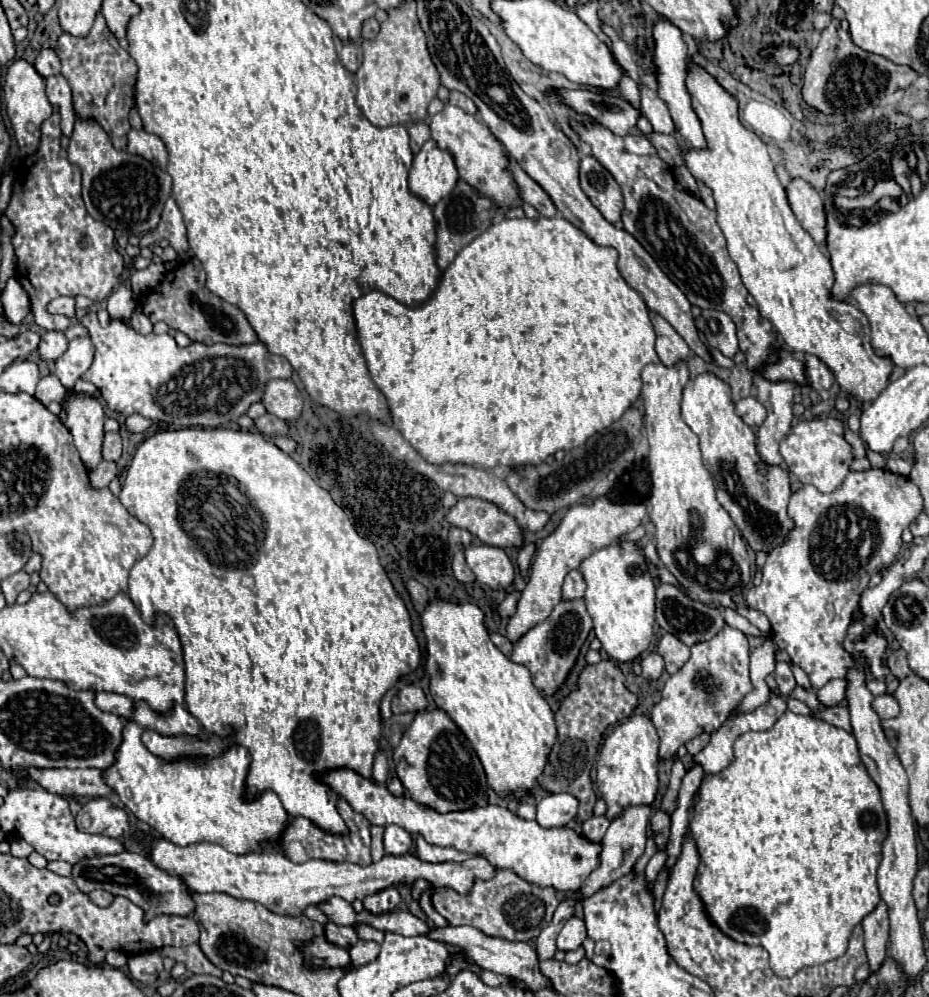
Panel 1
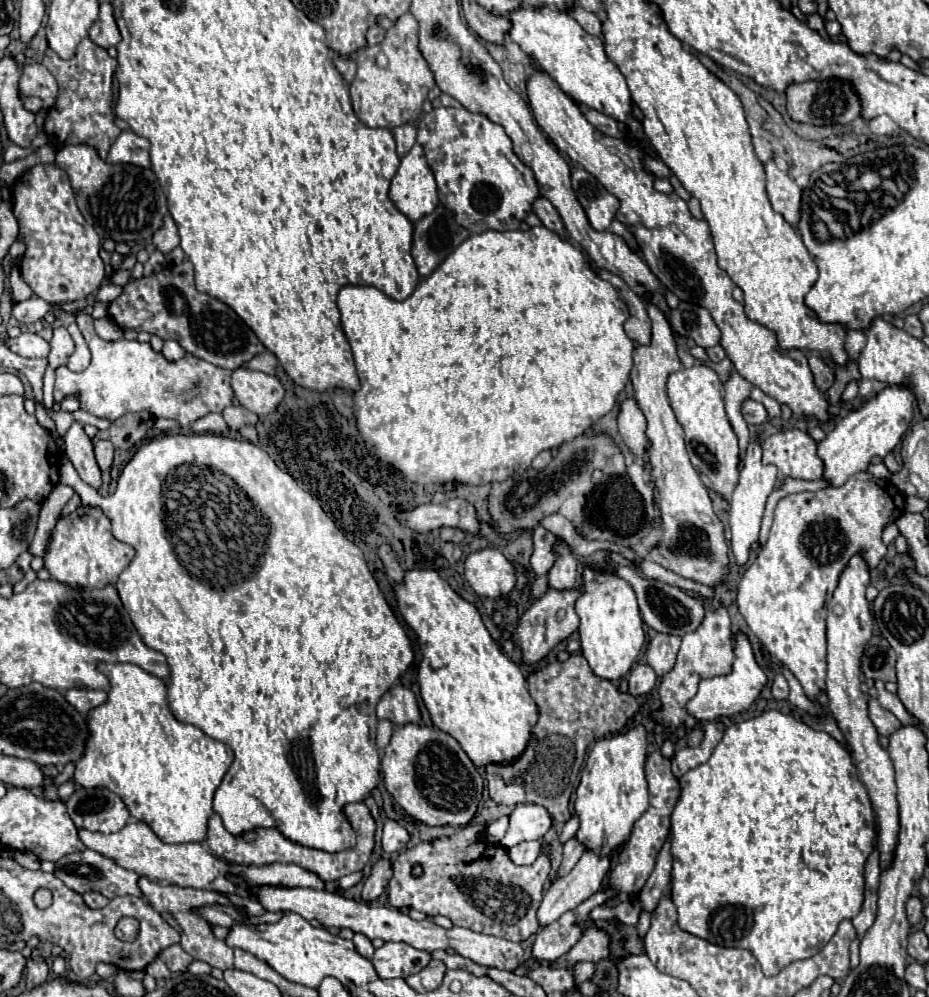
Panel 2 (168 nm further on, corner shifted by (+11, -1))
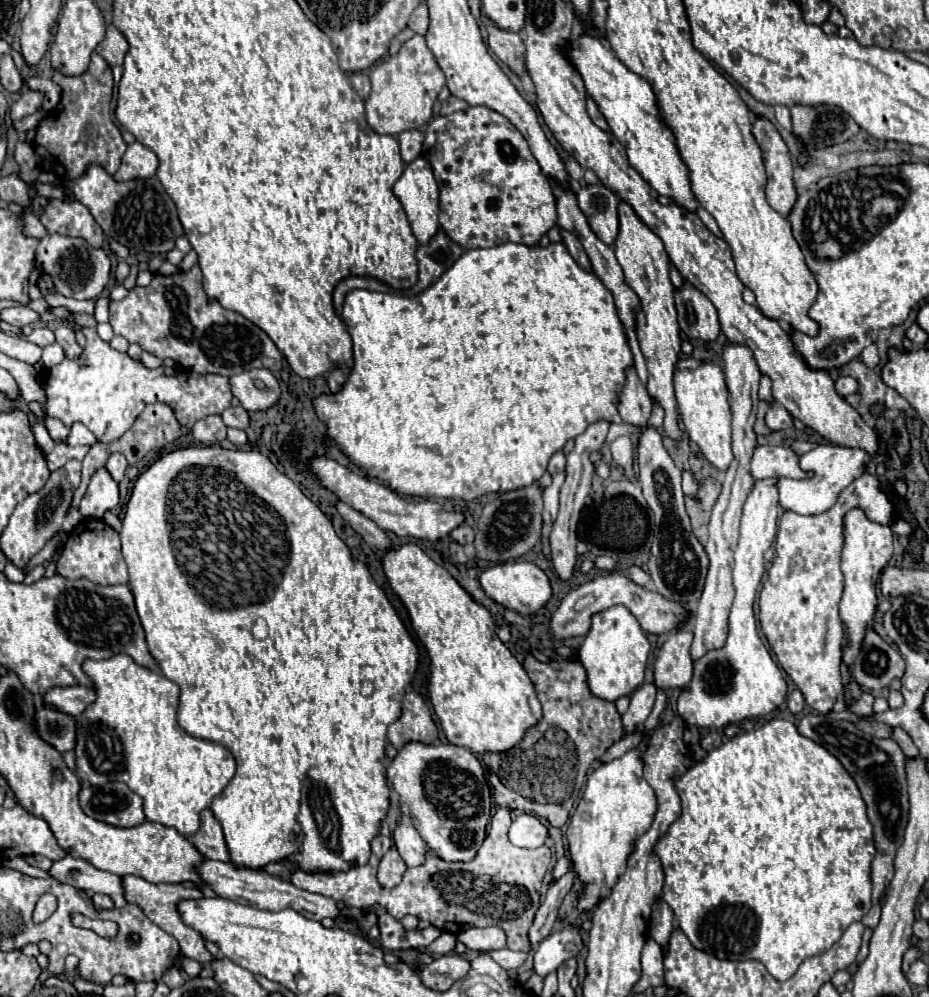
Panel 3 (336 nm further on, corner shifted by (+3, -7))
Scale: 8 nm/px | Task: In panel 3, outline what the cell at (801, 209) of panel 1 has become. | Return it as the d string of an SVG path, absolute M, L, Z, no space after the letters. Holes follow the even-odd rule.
M764 116L754 118L752 134L762 150L764 166L768 174L766 200L776 212L788 216L796 202L796 190L792 182L792 162L790 162L788 148L780 132L776 130L776 126Z

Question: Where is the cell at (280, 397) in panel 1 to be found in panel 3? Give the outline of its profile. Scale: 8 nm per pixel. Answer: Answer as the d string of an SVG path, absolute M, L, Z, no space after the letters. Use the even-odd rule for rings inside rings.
M254 368L230 376L230 388L248 412L268 410L280 398L280 384L266 368Z

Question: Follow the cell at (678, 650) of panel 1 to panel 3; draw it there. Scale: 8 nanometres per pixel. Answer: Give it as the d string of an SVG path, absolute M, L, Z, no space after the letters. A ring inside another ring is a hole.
M678 630L668 634L654 664L654 684L660 690L684 688L692 674L692 630Z

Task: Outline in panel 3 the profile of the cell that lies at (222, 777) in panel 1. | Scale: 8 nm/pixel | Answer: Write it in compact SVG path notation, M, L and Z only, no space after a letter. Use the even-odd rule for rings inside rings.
M114 654L106 660L84 660L82 670L92 680L96 700L76 716L76 768L80 780L100 786L104 782L124 782L142 800L144 814L150 822L160 822L164 826L176 828L184 836L192 836L200 828L200 810L208 808L214 796L218 796L224 786L232 780L236 772L236 762L232 754L214 742L190 736L176 724L176 710L180 688L164 678L160 672L138 666L128 654Z

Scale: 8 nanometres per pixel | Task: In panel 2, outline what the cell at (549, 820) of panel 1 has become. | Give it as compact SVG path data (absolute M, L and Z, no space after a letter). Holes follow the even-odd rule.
M518 804L510 814L510 828L502 846L516 846L522 840L538 840L552 826L552 816L540 804Z

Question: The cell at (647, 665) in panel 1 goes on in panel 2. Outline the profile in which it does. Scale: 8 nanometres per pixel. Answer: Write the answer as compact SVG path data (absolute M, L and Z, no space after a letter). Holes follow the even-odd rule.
M636 664L628 674L628 684L630 684L628 692L638 698L654 688L656 672L648 664Z

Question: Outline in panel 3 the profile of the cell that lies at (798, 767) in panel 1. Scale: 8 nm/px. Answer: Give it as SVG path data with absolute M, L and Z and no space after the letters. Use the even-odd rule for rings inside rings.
M774 718L752 732L734 736L720 748L708 752L704 760L696 762L682 776L674 778L674 788L682 800L682 814L674 824L670 824L666 834L658 838L654 854L660 858L664 872L662 898L674 912L680 930L688 936L694 948L714 954L720 960L758 960L776 980L788 980L802 960L826 952L834 942L840 940L850 924L862 920L862 916L872 908L870 862L876 854L876 848L872 844L872 824L868 822L866 804L860 796L860 790L842 764L826 748L798 734L792 722Z

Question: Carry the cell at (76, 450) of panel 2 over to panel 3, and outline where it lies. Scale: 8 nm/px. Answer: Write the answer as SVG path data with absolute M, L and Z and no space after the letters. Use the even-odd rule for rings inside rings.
M100 468L92 476L88 490L80 502L80 514L84 518L102 518L104 512L116 508L118 502L120 502L118 484L114 482L106 468Z

